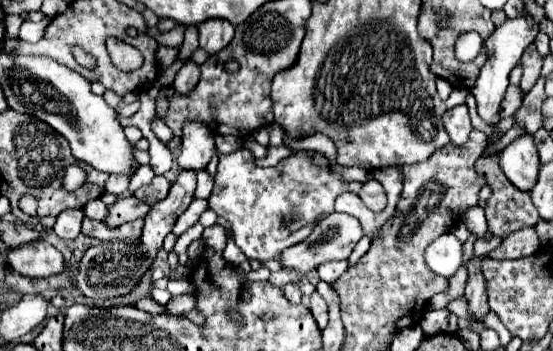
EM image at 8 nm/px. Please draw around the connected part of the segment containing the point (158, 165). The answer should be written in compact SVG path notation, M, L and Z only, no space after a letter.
M152 131L144 133L144 137L150 141L150 157L152 157L150 167L154 169L156 175L164 175L172 167L172 161L174 161L172 151Z

